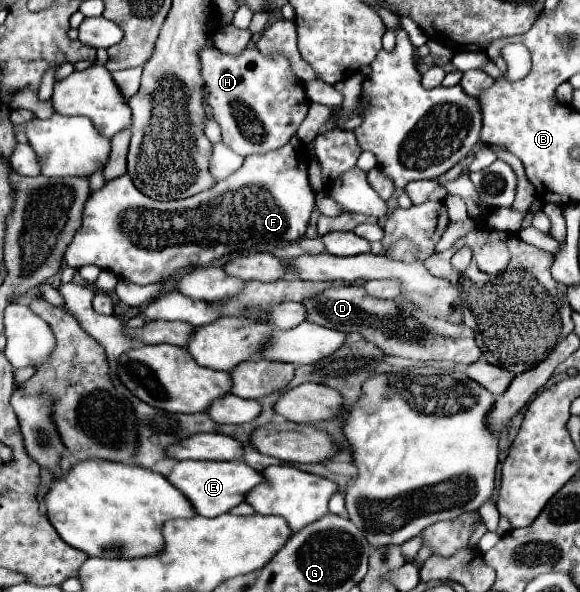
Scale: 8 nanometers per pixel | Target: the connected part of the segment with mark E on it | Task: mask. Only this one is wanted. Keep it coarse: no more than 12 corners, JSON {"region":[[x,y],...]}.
{"region":[[178,461],[168,481],[202,517],[240,505],[264,477],[242,461]]}

